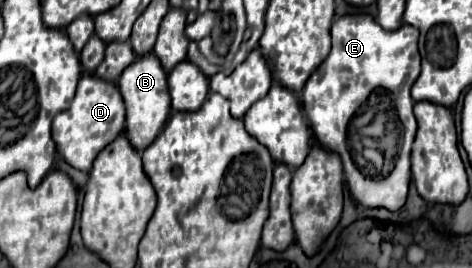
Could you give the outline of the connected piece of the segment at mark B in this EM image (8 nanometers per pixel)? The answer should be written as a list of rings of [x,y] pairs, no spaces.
[[[149,52],[145,56],[137,56],[135,62],[129,64],[123,70],[117,86],[121,90],[121,96],[123,96],[125,108],[127,108],[127,122],[125,122],[127,138],[137,150],[143,150],[163,130],[163,126],[165,126],[165,122],[167,122],[167,118],[171,114],[167,72],[163,70],[159,58]]]

